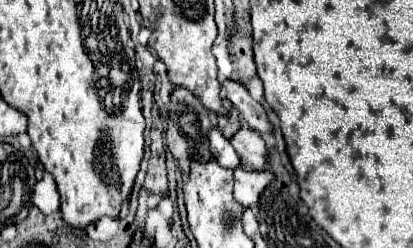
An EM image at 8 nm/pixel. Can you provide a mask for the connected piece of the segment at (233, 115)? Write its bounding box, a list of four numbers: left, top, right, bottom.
[218,109,240,137]

